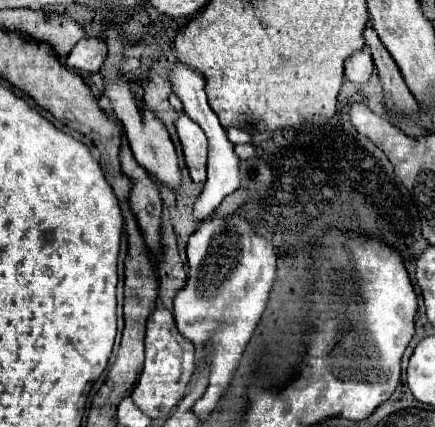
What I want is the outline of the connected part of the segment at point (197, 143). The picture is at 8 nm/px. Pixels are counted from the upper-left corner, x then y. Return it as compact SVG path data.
M180 113L180 117L176 119L176 131L182 143L182 151L184 151L192 181L204 183L206 181L208 141L206 141L202 127L196 121L192 121L186 113Z

